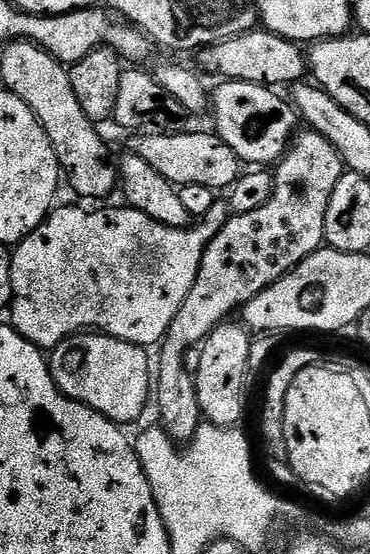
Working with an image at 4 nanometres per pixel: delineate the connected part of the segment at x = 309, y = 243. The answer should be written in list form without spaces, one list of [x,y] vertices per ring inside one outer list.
[[[312,129],[302,130],[290,143],[288,151],[281,156],[273,175],[273,192],[271,197],[259,209],[251,209],[251,213],[233,215],[223,225],[223,229],[207,245],[203,261],[199,267],[199,277],[195,285],[191,285],[191,293],[187,293],[187,301],[183,301],[183,309],[175,313],[175,321],[171,321],[169,332],[159,344],[161,360],[155,363],[155,407],[161,414],[160,426],[169,434],[170,439],[178,444],[188,444],[190,439],[197,438],[198,429],[203,426],[203,416],[199,409],[197,381],[194,372],[185,364],[185,354],[205,342],[207,336],[218,325],[226,322],[233,310],[244,308],[263,289],[267,289],[275,281],[279,281],[288,271],[293,271],[300,263],[318,250],[325,243],[325,218],[327,205],[331,201],[331,193],[335,193],[335,185],[347,168],[341,162],[341,155],[335,145],[327,137]]]

